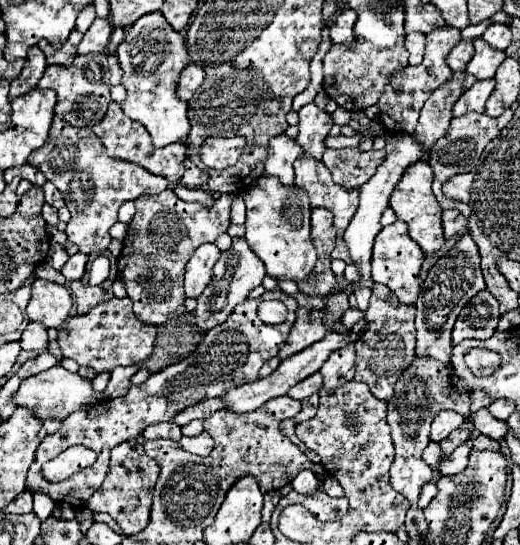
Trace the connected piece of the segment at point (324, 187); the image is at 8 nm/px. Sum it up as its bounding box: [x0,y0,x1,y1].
[294,155,358,263]

